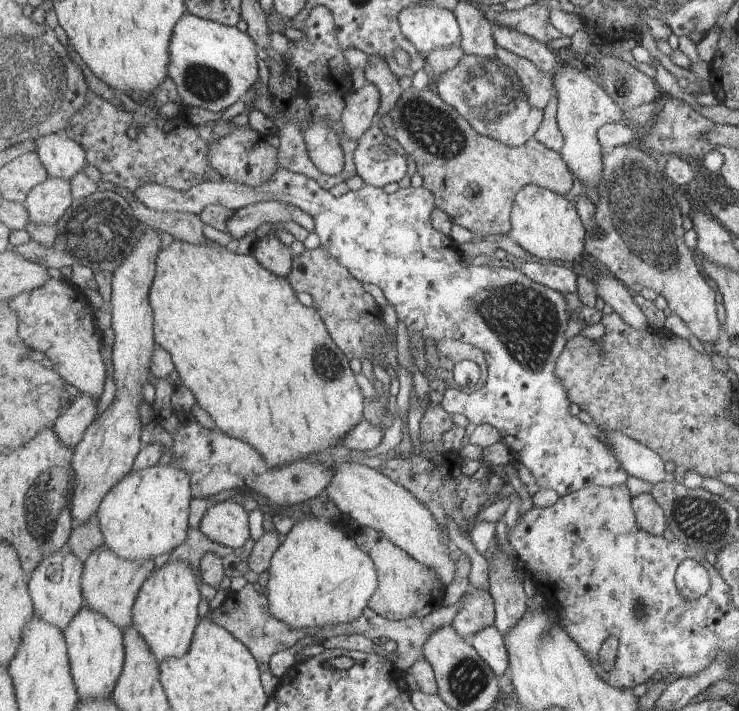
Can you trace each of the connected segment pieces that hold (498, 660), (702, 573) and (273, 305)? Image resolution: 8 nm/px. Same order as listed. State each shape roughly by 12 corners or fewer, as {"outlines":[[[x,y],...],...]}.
{"outlines":[[[497,626],[477,632],[471,645],[499,678],[510,654]],[[681,560],[674,573],[683,598],[696,600],[710,588],[709,571]],[[174,240],[156,345],[269,468],[367,400],[288,278]]]}

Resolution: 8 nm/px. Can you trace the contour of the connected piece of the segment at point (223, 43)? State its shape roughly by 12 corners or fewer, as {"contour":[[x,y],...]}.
{"contour":[[186,12],[169,77],[186,106],[225,112],[260,81],[246,29]]}

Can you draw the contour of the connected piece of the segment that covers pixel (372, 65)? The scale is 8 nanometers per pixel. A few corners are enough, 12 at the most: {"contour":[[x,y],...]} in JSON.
{"contour":[[379,54],[369,56],[365,82],[381,92],[378,119],[387,116],[404,92]]}

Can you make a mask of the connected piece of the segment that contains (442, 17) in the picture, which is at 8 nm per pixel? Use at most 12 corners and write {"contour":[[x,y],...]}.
{"contour":[[413,4],[400,28],[419,52],[462,40],[454,12]]}

